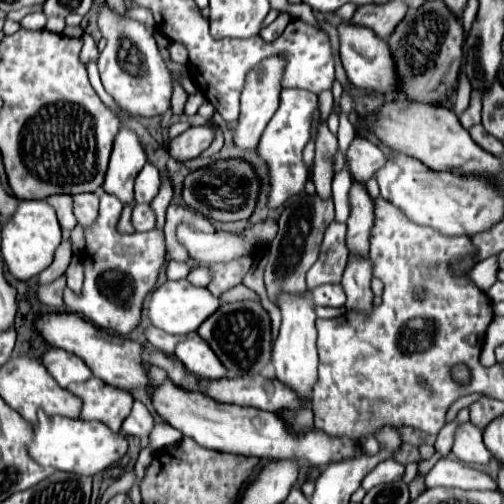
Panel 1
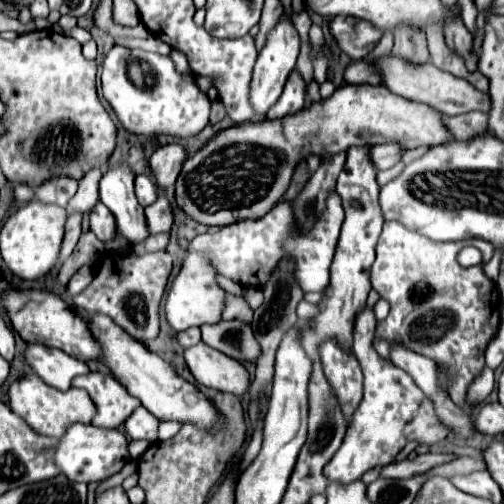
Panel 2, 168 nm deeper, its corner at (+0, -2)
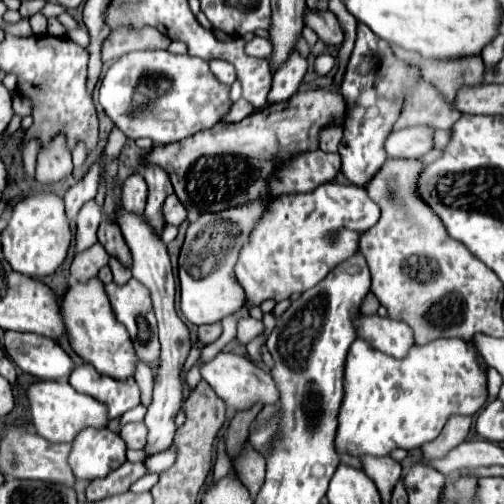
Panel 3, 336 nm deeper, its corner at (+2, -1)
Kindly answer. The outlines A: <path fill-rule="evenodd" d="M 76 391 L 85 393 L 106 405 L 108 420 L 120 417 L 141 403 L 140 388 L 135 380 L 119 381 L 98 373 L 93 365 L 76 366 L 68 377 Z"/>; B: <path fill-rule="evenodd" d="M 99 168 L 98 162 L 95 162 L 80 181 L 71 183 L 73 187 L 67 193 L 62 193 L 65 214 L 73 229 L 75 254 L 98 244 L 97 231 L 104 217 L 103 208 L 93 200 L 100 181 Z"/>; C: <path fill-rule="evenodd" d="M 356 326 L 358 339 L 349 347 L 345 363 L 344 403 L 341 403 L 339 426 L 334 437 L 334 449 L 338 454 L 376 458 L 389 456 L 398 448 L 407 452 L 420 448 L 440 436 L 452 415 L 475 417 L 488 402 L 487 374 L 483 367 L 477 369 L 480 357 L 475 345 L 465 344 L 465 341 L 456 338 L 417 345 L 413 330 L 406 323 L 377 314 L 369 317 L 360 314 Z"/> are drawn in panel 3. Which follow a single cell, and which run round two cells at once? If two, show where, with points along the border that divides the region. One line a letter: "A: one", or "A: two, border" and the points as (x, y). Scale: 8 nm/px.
A: one
B: two, border (92, 200), (89, 200), (79, 210), (76, 215), (74, 229)
C: two, border (358, 337), (364, 338), (378, 350), (395, 358), (407, 356), (409, 349), (415, 343)

